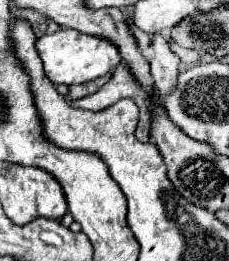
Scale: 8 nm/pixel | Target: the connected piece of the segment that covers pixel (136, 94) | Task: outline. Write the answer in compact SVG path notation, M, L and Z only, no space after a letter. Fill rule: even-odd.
M120 63L116 67L110 81L102 89L98 89L96 93L92 93L88 97L72 101L72 105L80 107L80 109L88 109L88 111L100 111L100 109L106 109L108 105L116 103L122 97L130 97L138 105L140 121L138 121L138 127L136 127L136 139L138 141L148 141L148 131L150 131L150 109L148 109L148 105L150 105L150 97L144 91L144 87L136 81L136 77L132 75L132 71L126 63Z

